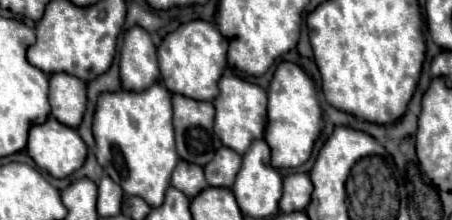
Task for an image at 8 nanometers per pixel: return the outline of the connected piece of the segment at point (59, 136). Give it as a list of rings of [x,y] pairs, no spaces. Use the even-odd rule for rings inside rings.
[[[54,116],[30,128],[26,152],[38,168],[54,178],[70,176],[86,160],[86,144],[80,134],[70,126],[62,126]]]

